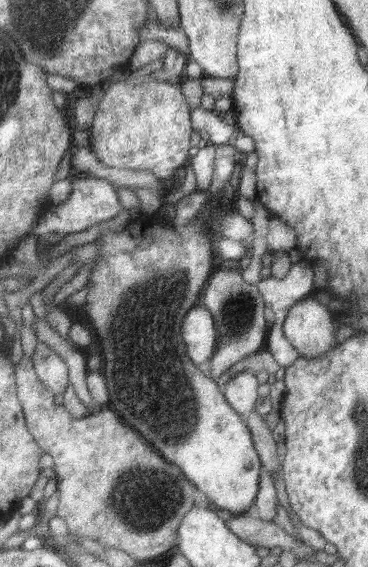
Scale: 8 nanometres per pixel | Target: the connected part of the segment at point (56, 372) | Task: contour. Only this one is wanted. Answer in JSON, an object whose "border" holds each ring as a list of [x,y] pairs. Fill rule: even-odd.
{"border":[[[41,339],[37,341],[32,358],[39,378],[55,394],[65,394],[72,384],[71,370],[67,360],[46,340],[41,341]]]}

